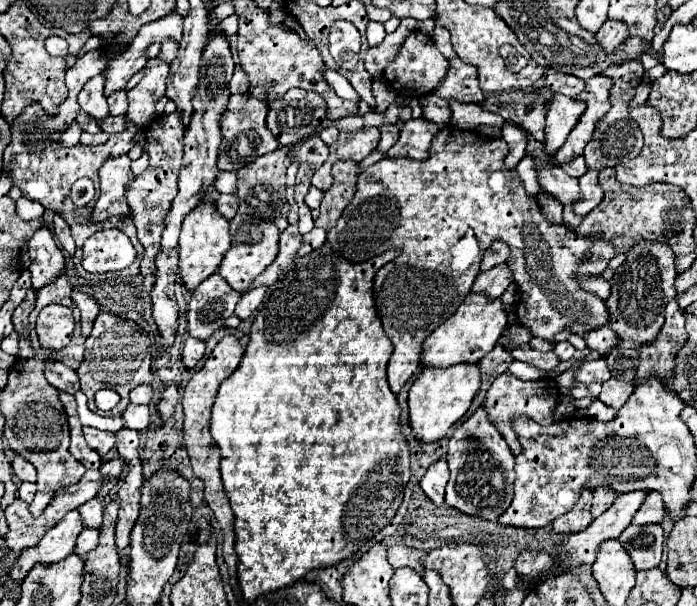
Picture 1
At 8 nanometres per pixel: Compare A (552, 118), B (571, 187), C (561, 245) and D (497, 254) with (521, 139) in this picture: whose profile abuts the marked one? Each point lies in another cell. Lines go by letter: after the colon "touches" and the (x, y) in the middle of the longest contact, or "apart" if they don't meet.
A: apart
B: touches (527, 143)
C: touches (507, 154)
D: apart

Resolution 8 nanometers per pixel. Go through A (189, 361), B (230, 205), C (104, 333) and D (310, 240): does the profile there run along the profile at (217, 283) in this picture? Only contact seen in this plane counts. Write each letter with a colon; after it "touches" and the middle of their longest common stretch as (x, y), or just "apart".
A: touches (197, 338)
B: apart
C: apart
D: apart

